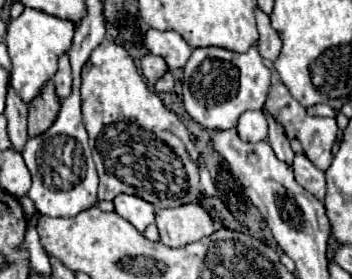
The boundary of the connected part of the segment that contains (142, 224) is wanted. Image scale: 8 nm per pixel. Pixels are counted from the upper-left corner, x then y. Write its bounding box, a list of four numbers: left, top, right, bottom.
[113,194,155,232]

